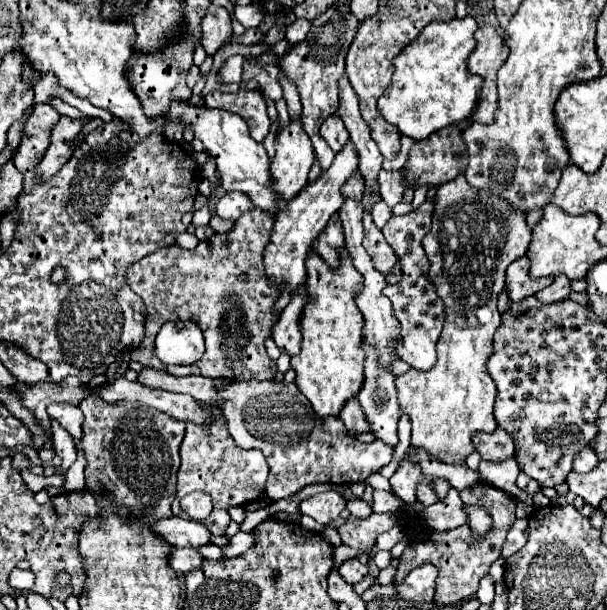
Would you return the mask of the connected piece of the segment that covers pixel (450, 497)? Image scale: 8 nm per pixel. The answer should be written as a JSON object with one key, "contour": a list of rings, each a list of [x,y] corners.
{"contour":[[[449,488],[447,496],[437,504],[423,510],[423,522],[431,526],[431,530],[451,530],[461,524],[467,524],[467,516],[463,512],[463,502],[455,488]]]}

